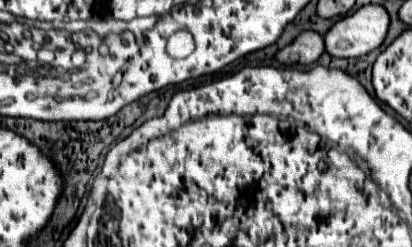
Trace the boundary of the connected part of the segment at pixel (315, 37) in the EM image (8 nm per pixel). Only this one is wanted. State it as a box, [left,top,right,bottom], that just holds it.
[276,31,324,65]

